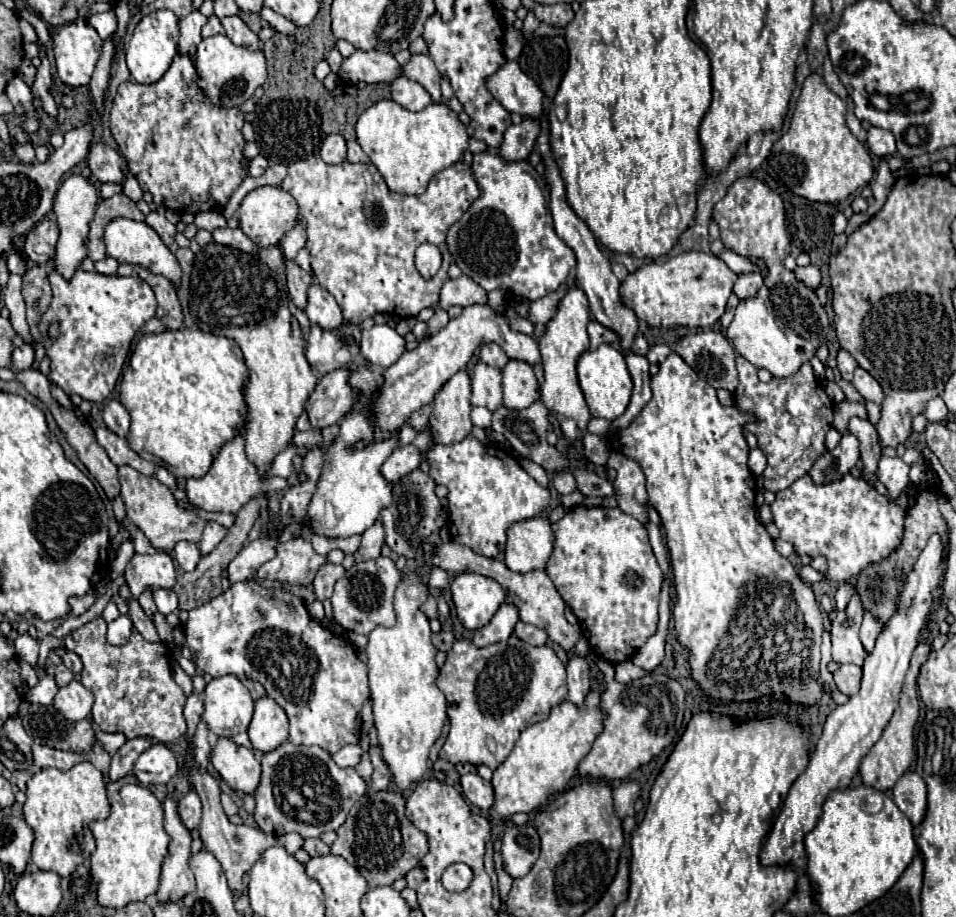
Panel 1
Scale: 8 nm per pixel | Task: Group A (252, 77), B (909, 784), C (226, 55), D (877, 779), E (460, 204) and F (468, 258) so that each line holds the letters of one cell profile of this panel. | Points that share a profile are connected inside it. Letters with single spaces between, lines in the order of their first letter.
A C
B
D
E
F

